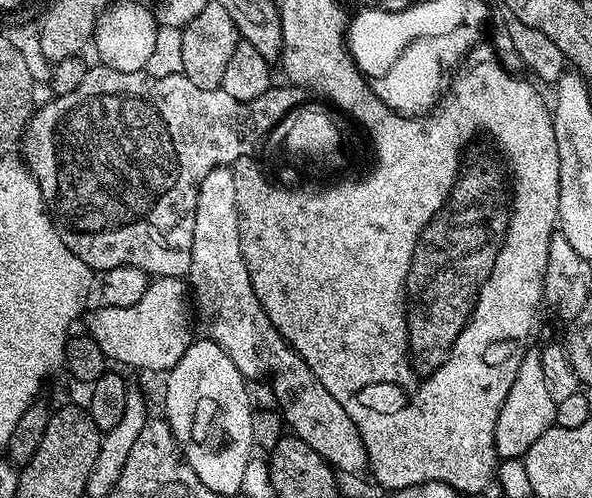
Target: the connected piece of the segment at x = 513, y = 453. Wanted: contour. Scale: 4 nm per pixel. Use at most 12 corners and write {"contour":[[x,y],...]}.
{"contour":[[527,350],[494,422],[499,460],[555,426],[541,350]]}

